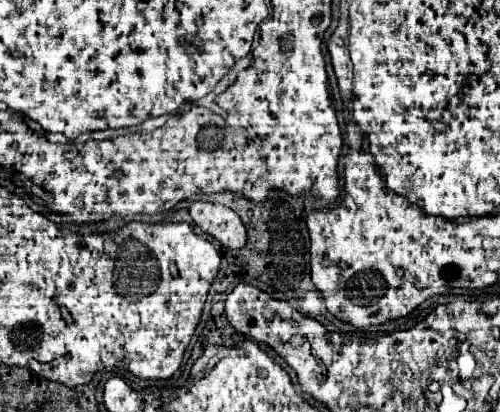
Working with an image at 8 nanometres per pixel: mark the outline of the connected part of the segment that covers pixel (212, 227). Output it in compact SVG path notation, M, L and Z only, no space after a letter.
M193 202L189 206L189 214L193 222L201 226L203 232L211 234L227 248L237 250L247 240L247 232L241 218L237 218L237 214L233 214L233 210L223 204Z

